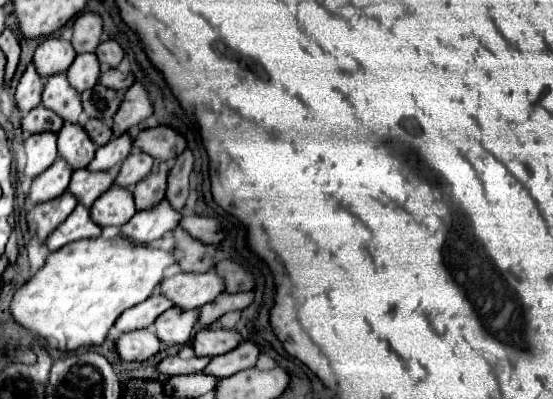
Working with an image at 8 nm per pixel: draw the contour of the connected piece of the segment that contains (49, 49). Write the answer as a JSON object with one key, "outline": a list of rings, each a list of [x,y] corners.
{"outline":[[[46,38],[34,54],[34,68],[42,78],[48,78],[52,74],[60,74],[66,72],[70,68],[70,64],[74,62],[76,52],[72,48],[72,44],[68,40],[60,40],[60,38]]]}

